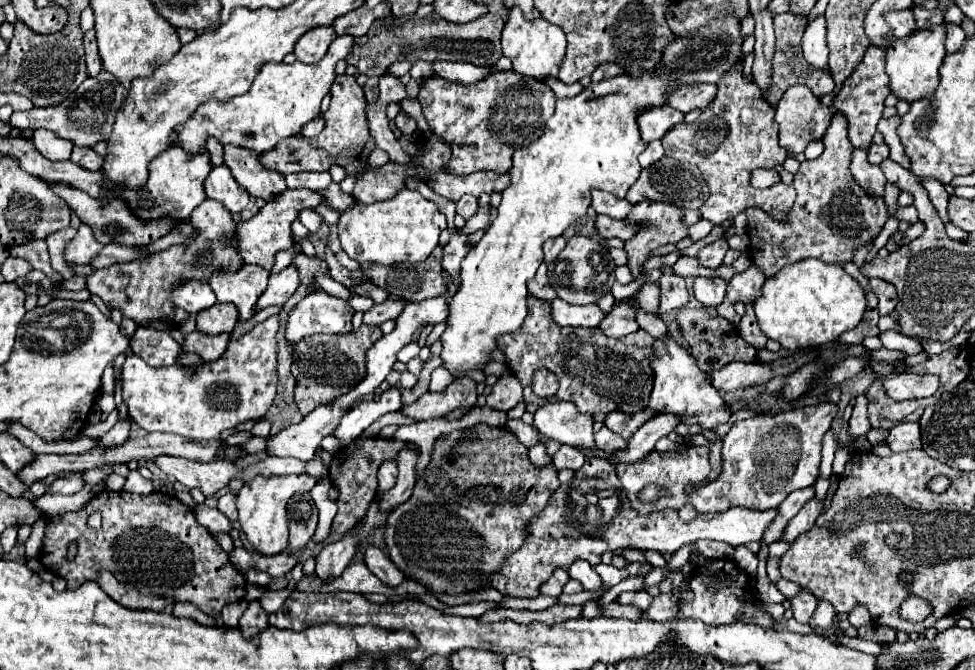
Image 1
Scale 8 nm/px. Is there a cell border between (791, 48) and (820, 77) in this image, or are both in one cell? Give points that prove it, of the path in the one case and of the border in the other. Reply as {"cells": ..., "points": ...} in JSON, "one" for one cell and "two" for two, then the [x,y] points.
{"cells":"one","points":[[814,76]]}

